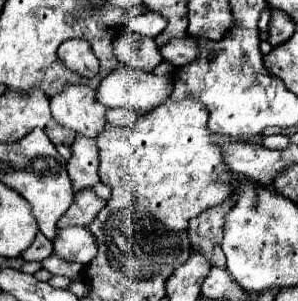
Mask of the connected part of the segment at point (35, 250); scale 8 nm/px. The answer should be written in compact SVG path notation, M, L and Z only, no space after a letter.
M37 233L35 241L29 245L27 251L23 251L21 255L27 259L27 261L43 261L45 257L49 257L53 253L53 243L43 237L43 233Z

